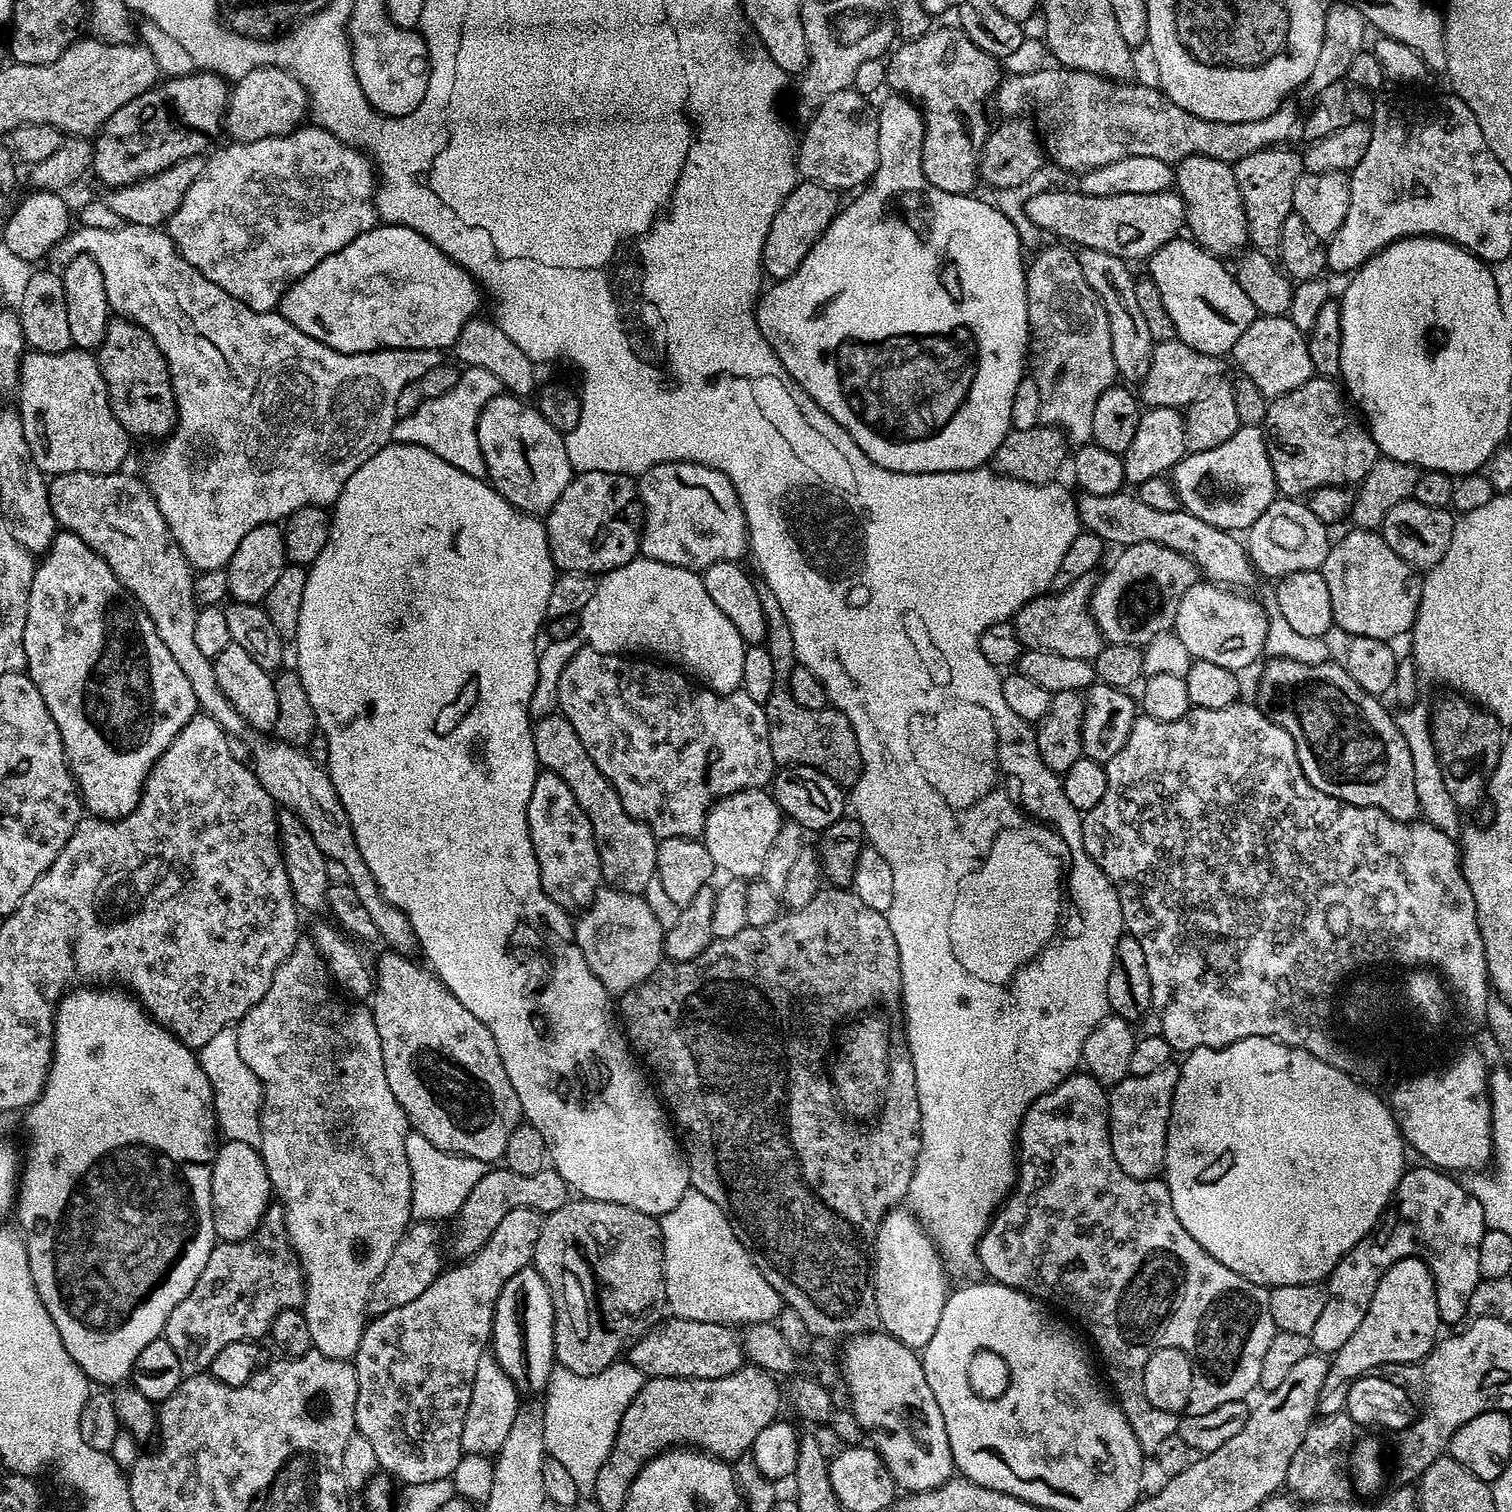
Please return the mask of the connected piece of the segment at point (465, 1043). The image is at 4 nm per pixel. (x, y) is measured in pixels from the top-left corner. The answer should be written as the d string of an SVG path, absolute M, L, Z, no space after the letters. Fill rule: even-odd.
M384 950L384 953L376 960L376 970L374 966L374 987L370 995L370 1002L372 1002L370 1011L374 1018L374 1026L378 1026L378 1042L382 1042L382 1066L386 1070L386 1082L390 1082L390 1090L394 1093L398 1106L402 1106L409 1125L415 1131L420 1132L422 1138L430 1138L430 1142L434 1142L438 1150L453 1152L455 1156L478 1158L485 1162L499 1161L506 1150L506 1142L510 1139L510 1134L514 1134L514 1130L522 1123L522 1113L518 1094L514 1094L514 1086L510 1086L506 1066L502 1066L502 1054L498 1054L494 1034L490 1034L490 1030L486 1030L486 1026L482 1026L482 1022L478 1022L478 1018L474 1018L474 1014L470 1014L470 1010L466 1010L466 1006L462 1006L462 1002L458 1002L454 994L450 994L448 987L436 977L435 972L429 970L423 963L415 964L414 961L412 956Z

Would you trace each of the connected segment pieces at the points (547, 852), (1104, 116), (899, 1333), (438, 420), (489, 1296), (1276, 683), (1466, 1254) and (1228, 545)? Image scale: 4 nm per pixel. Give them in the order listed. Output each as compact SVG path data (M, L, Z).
M547 770L537 771L534 790L530 790L528 829L530 842L534 846L534 854L538 858L538 870L544 893L554 902L558 902L558 906L562 906L569 914L576 914L587 908L602 887L598 846L594 838L594 830L590 826L590 818L586 818L586 810L578 806L578 798L574 798L570 786L562 782L558 773Z
M1051 66L1051 67L1052 68L1044 68L1041 70L1041 72L1020 72L1017 74L1017 76L1005 75L1003 77L1003 79L1001 79L1000 87L997 88L995 93L994 93L994 101L996 100L996 108L998 111L1001 112L1001 114L1000 114L1001 117L1016 118L1016 117L1019 117L1021 115L1021 113L1023 113L1023 112L1020 112L1023 110L1023 108L1030 107L1031 104L1035 102L1035 100L1052 100L1052 132L1046 133L1045 136L1043 133L1042 144L1043 144L1043 147L1046 149L1047 155L1050 157L1050 160L1051 160L1050 155L1052 155L1052 160L1054 163L1057 164L1058 167L1065 168L1065 170L1068 172L1076 172L1075 174L1083 174L1083 173L1088 172L1089 169L1091 169L1091 168L1097 168L1100 165L1106 165L1106 164L1109 164L1110 162L1118 162L1122 158L1134 158L1135 156L1149 156L1150 158L1158 158L1159 160L1164 160L1168 164L1171 164L1171 165L1175 165L1177 162L1184 160L1188 156L1209 156L1210 158L1214 158L1215 160L1227 160L1229 162L1235 162L1236 160L1243 158L1244 155L1254 154L1256 151L1263 150L1263 148L1283 145L1285 143L1285 141L1287 141L1284 139L1286 139L1287 136L1290 135L1291 132L1295 130L1295 128L1296 128L1296 131L1298 128L1298 116L1297 116L1297 120L1296 120L1296 104L1294 102L1295 99L1292 99L1292 98L1289 98L1289 99L1285 100L1283 104L1280 104L1278 106L1278 110L1274 110L1274 114L1270 114L1266 118L1258 118L1254 122L1210 122L1209 120L1203 120L1202 118L1198 118L1194 114L1190 114L1186 110L1182 110L1182 106L1178 106L1174 102L1170 102L1170 98L1167 96L1167 94L1165 94L1165 92L1160 91L1159 87L1152 85L1152 88L1151 88L1151 86L1148 84L1132 84L1133 82L1113 82L1113 81L1111 81L1111 80L1109 80L1103 76L1096 76L1092 72L1078 72L1078 71L1076 71L1075 68L1065 68L1063 66Z
M893 1208L880 1221L874 1241L872 1285L880 1328L906 1347L923 1350L942 1322L942 1310L950 1295L948 1283L944 1262L927 1232L911 1211Z
M465 367L460 373L454 390L447 394L438 394L438 398L430 398L421 402L412 414L397 419L392 440L397 444L413 444L422 446L438 458L450 462L450 466L458 466L466 474L479 480L487 477L486 462L482 458L482 450L478 446L478 418L490 402L490 398L501 395L502 386L490 370Z
M534 1208L510 1210L478 1254L457 1263L457 1268L445 1267L414 1302L406 1302L406 1306L398 1306L398 1310L375 1317L365 1327L354 1357L358 1374L356 1431L371 1442L381 1469L389 1477L400 1479L404 1486L449 1479L464 1456L462 1426L466 1422L466 1409L470 1407L478 1358L485 1356L492 1338L496 1303L502 1286L506 1286L518 1270L531 1265L543 1221L544 1216Z
M1277 658L1269 659L1267 663L1269 664L1265 666L1264 673L1260 676L1260 685L1256 688L1254 703L1262 714L1270 717L1274 723L1282 726L1282 730L1286 730L1286 734L1290 734L1290 738L1294 738L1298 762L1302 766L1302 774L1306 774L1306 778L1310 782L1310 786L1314 786L1322 794L1330 794L1342 802L1353 804L1359 808L1381 808L1391 820L1415 821L1420 816L1420 803L1418 802L1418 794L1414 790L1414 758L1410 758L1410 746L1406 746L1406 738L1396 725L1393 713L1388 713L1376 701L1379 699L1373 693L1361 689L1358 682L1354 682L1354 678L1350 678L1348 669L1344 667L1343 663L1307 664L1306 662L1294 662L1293 660Z
M1409 1167L1405 1171L1396 1192L1392 1195L1391 1207L1380 1217L1380 1223L1370 1234L1366 1234L1366 1238L1359 1240L1329 1274L1326 1281L1328 1301L1311 1334L1312 1346L1317 1353L1331 1354L1342 1350L1342 1345L1348 1341L1350 1334L1354 1334L1354 1330L1358 1330L1358 1325L1362 1323L1362 1317L1370 1307L1370 1298L1374 1298L1374 1290L1378 1290L1382 1274L1386 1274L1386 1270L1390 1270L1390 1266L1402 1258L1413 1256L1425 1260L1428 1264L1436 1283L1440 1318L1445 1325L1456 1323L1459 1325L1461 1323L1459 1320L1468 1316L1470 1294L1474 1294L1482 1279L1478 1266L1478 1246L1482 1246L1482 1238L1486 1231L1483 1208L1478 1198L1472 1196L1459 1179L1453 1178L1439 1168L1419 1167Z
M1128 490L1114 494L1083 494L1076 501L1075 512L1080 515L1083 531L1098 534L1105 545L1127 546L1138 542L1154 542L1189 556L1205 581L1231 586L1236 590L1244 590L1247 584L1252 586L1257 583L1258 576L1248 558L1247 547L1241 541L1239 544L1233 533L1210 526L1210 522L1202 522L1202 518L1194 518L1194 514L1189 512L1154 510Z

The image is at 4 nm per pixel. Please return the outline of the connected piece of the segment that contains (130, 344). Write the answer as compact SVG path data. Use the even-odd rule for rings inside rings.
M127 318L109 319L106 338L102 338L98 349L98 359L108 387L110 410L114 410L114 418L118 418L120 425L133 437L167 437L176 427L176 395L166 358L148 331Z

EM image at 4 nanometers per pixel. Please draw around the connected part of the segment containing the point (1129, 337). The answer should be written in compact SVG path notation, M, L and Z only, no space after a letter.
M1079 249L1076 261L1078 266L1082 266L1082 274L1086 282L1090 282L1094 294L1098 294L1102 306L1106 306L1106 318L1110 318L1110 346L1119 379L1124 382L1143 380L1146 370L1150 370L1154 341L1134 295L1137 277L1132 276L1128 269L1131 267L1125 260L1102 250Z

